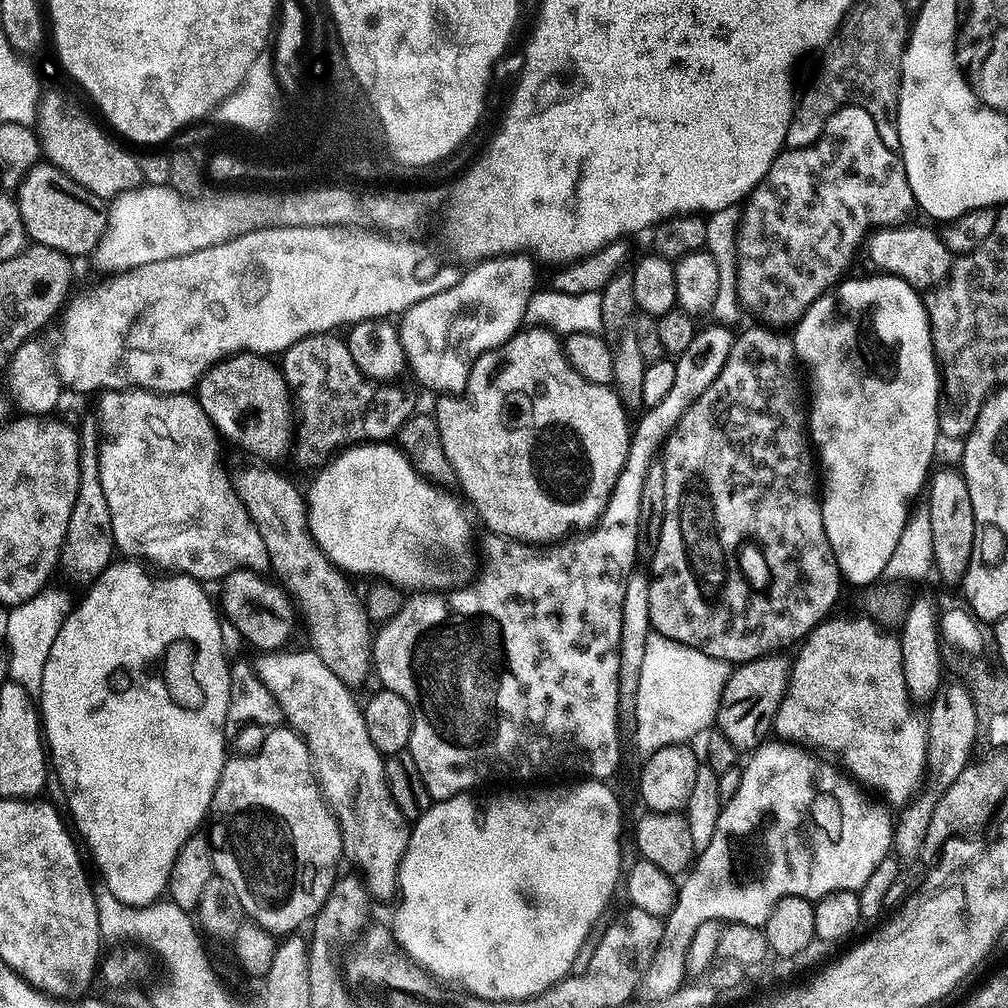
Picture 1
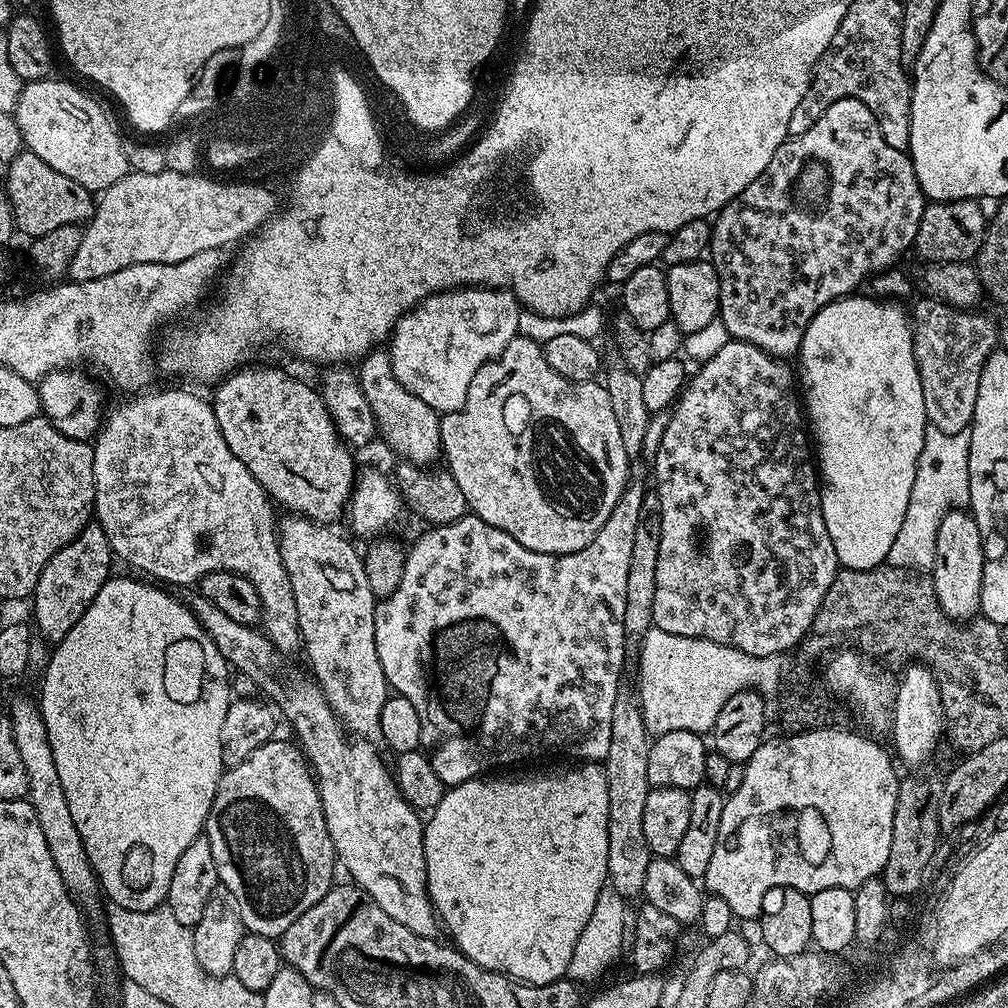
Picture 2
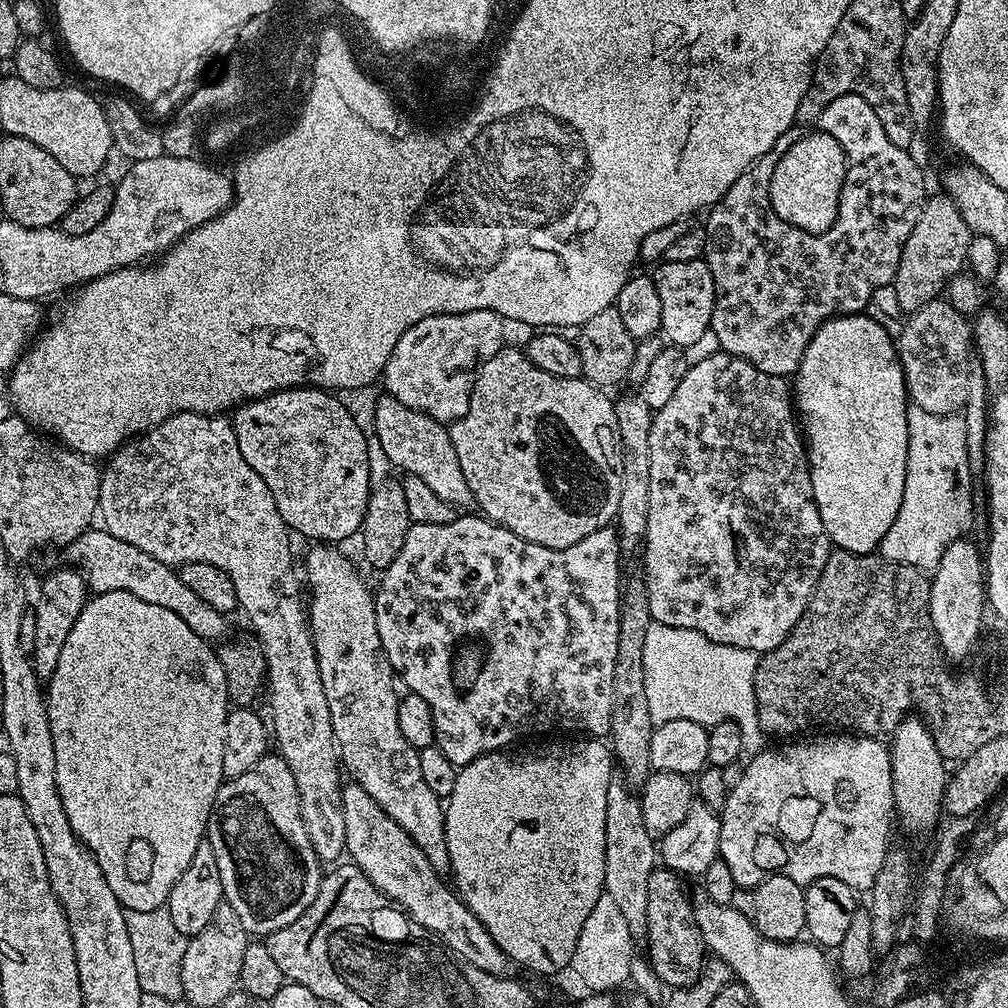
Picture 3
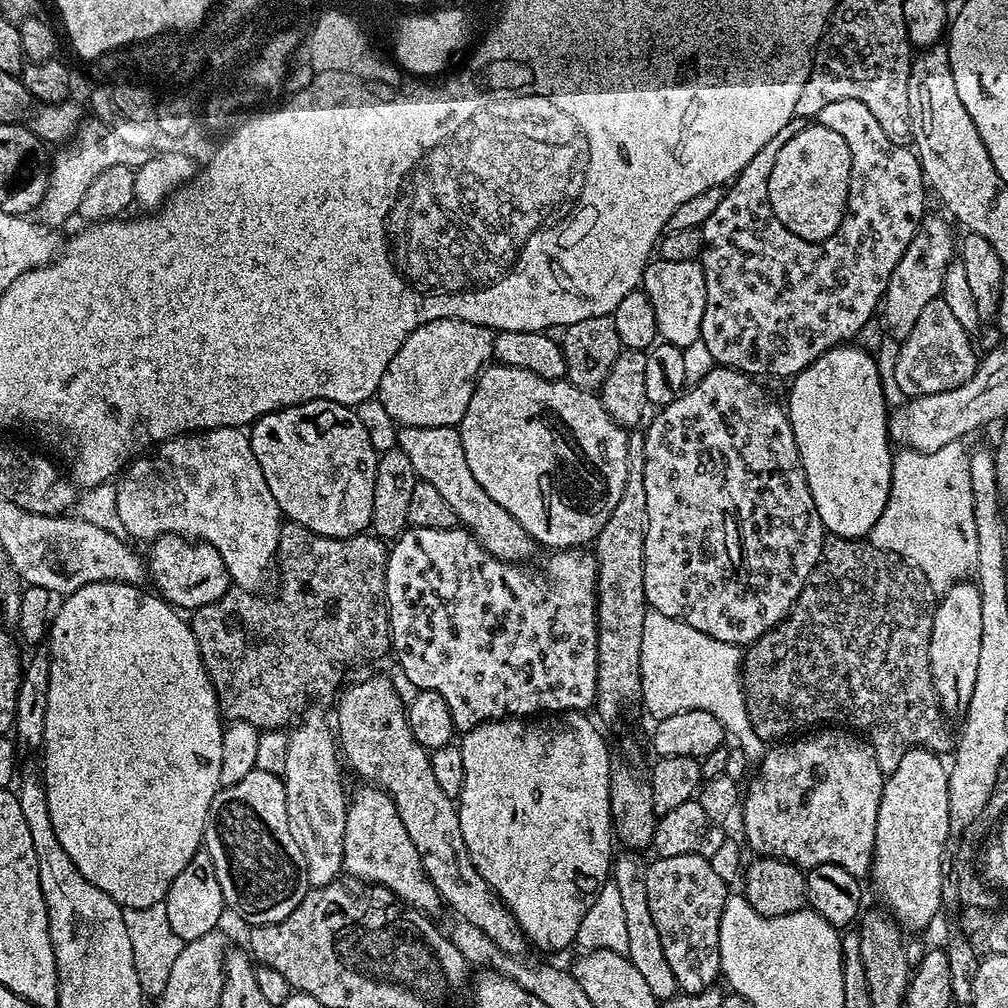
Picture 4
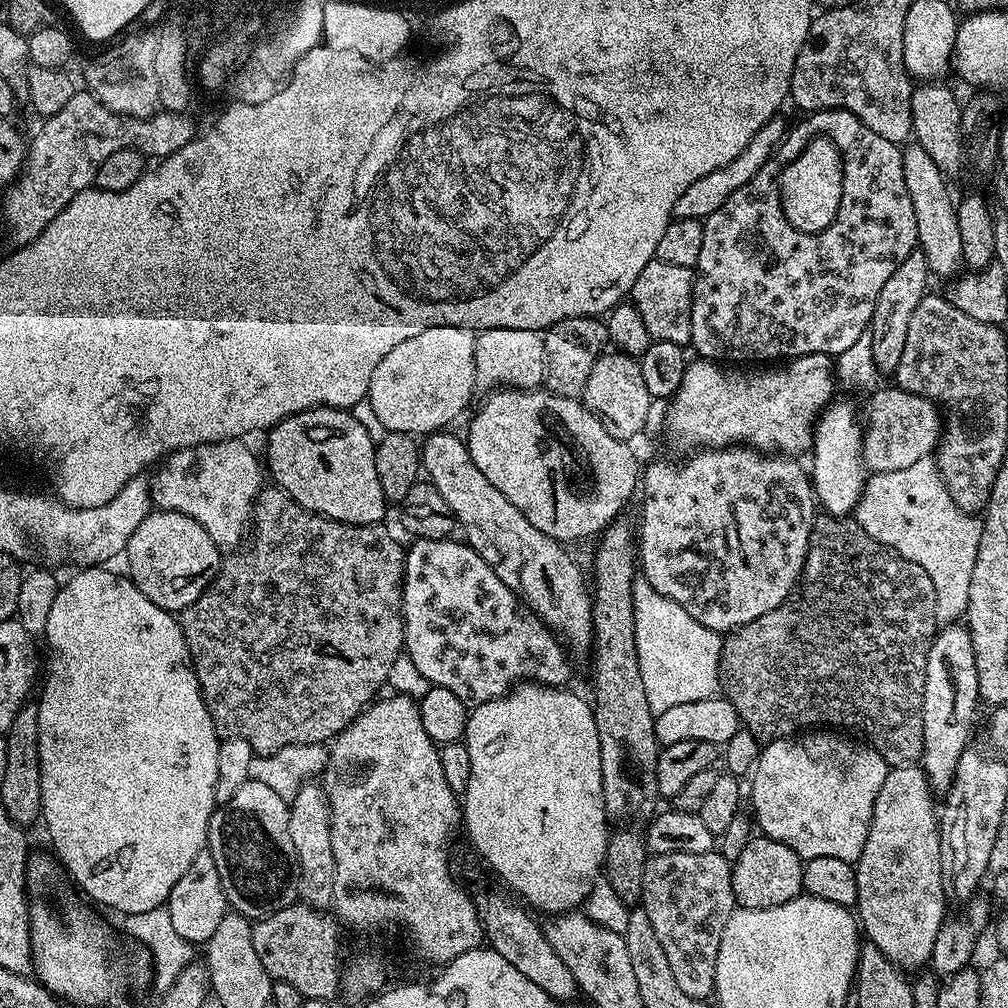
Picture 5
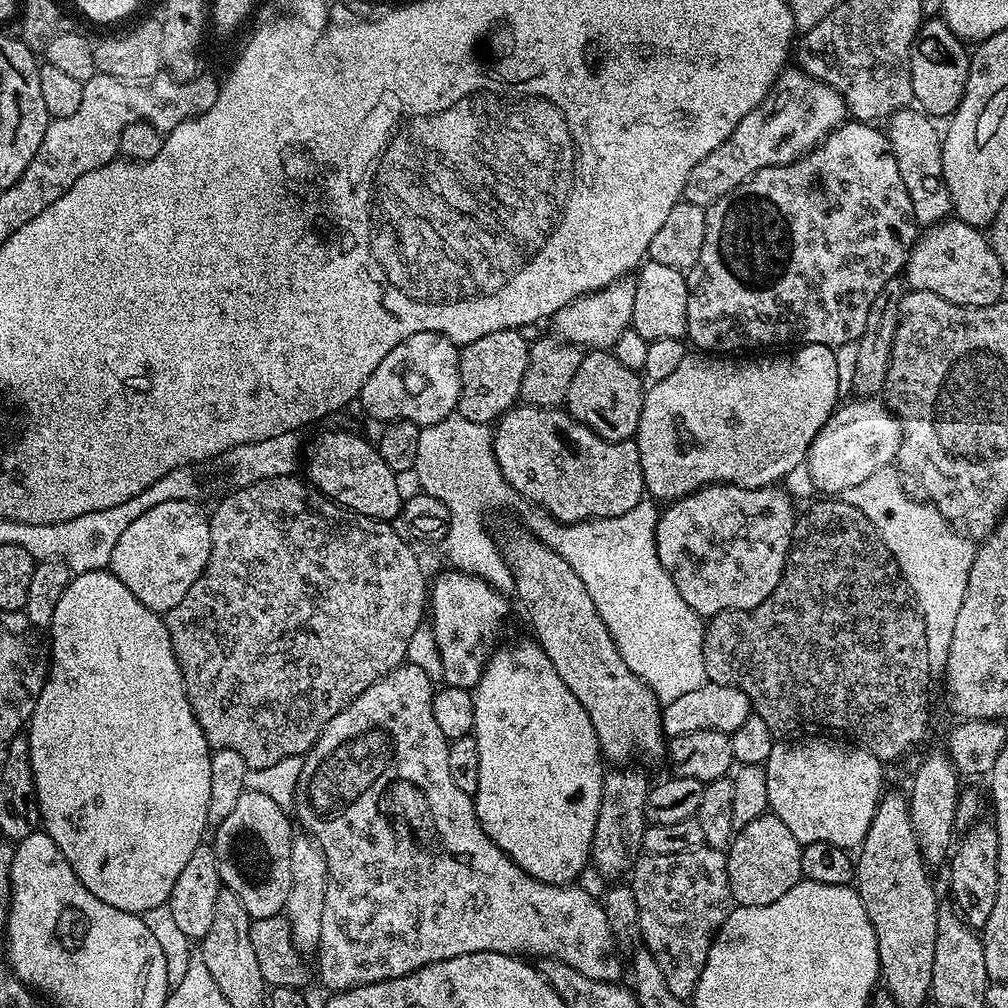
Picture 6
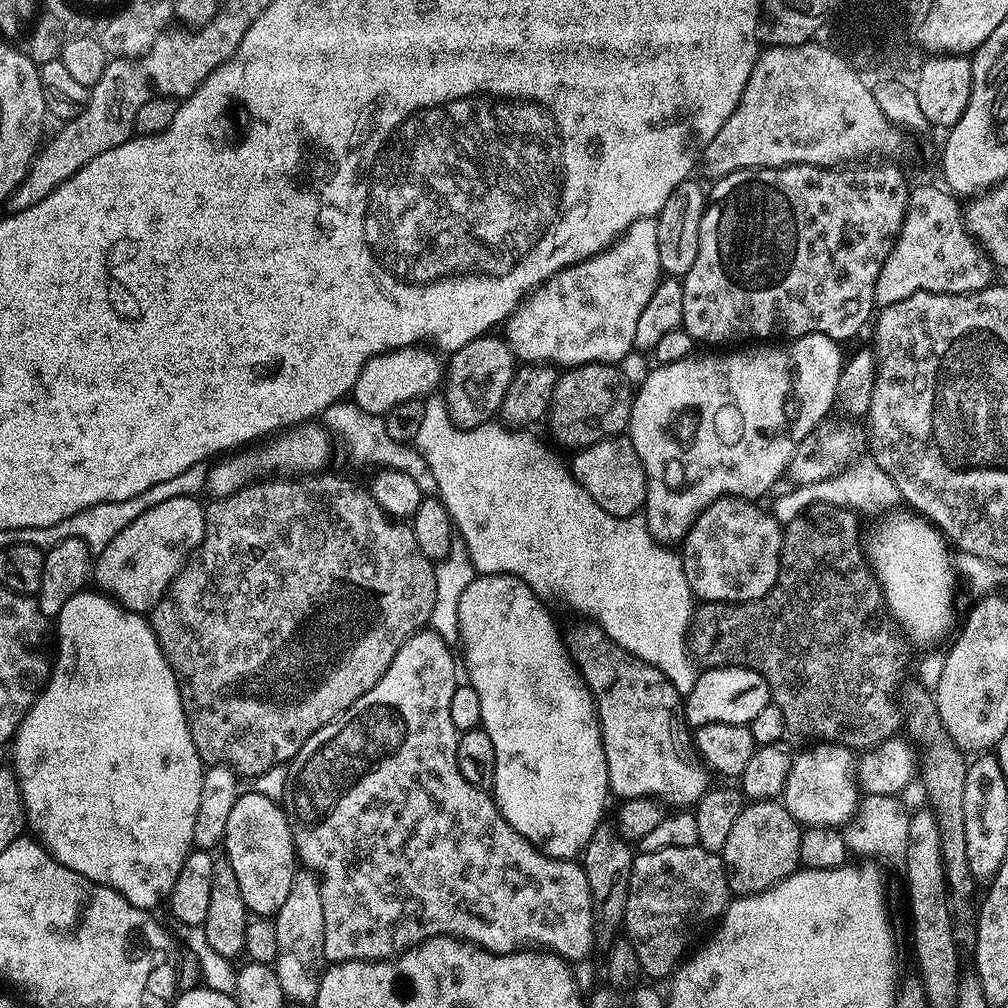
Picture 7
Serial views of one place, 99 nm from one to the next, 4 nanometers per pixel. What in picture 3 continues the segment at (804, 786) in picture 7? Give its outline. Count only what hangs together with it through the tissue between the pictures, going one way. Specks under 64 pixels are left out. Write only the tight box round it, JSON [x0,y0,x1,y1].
[719,734,894,894]

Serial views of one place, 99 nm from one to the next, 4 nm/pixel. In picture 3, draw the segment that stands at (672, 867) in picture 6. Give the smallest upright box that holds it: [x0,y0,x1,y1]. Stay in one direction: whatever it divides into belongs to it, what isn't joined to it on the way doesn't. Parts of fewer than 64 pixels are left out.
[646,866,706,989]

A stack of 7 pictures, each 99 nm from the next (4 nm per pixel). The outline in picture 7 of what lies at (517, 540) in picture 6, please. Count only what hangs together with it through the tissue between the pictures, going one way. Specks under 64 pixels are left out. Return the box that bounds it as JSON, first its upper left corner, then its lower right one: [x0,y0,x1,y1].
[562,622,710,806]

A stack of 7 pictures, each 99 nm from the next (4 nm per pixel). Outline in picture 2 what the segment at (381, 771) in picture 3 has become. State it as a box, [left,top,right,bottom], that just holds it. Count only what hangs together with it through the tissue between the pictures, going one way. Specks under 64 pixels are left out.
[279,514,390,742]

